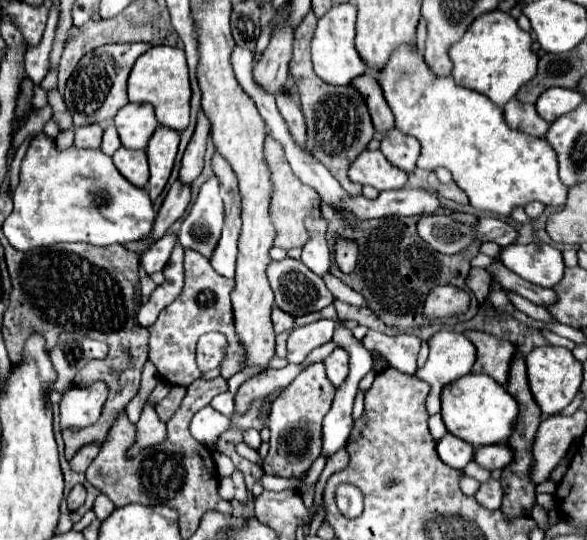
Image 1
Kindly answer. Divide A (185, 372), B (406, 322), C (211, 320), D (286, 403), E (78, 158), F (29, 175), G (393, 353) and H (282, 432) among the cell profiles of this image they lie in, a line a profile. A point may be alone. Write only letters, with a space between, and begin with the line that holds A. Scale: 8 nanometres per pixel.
A C
B
D H
E F
G

